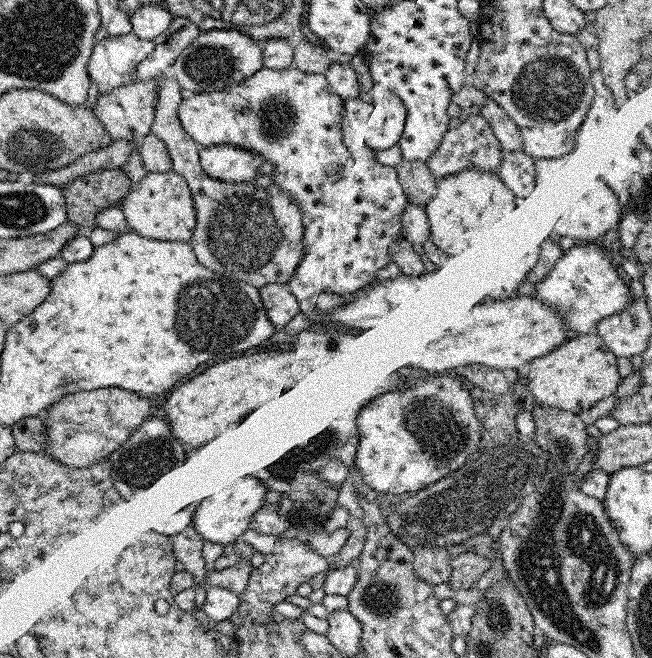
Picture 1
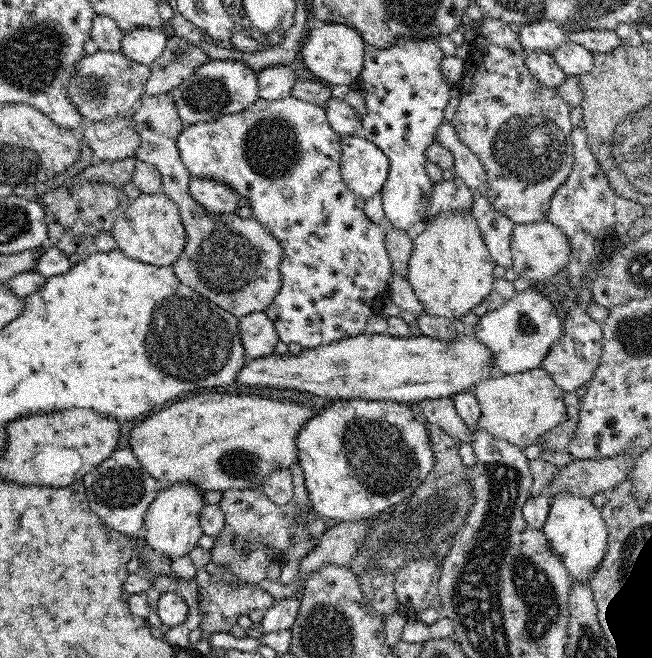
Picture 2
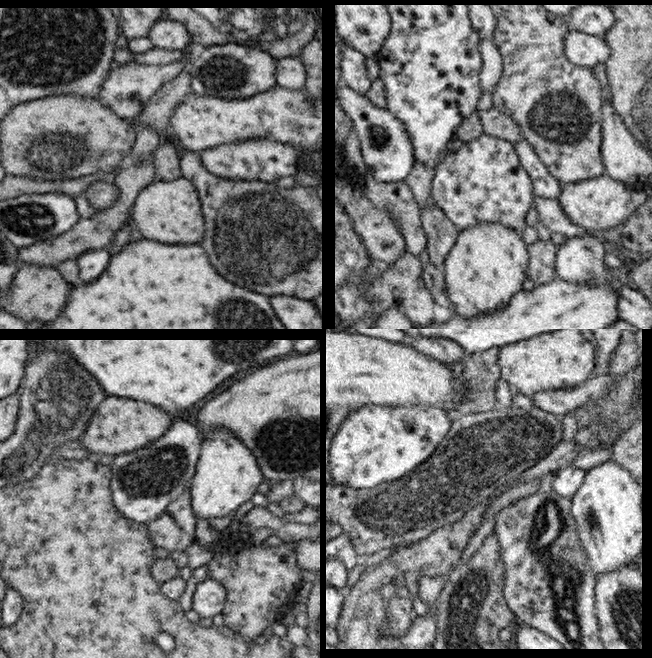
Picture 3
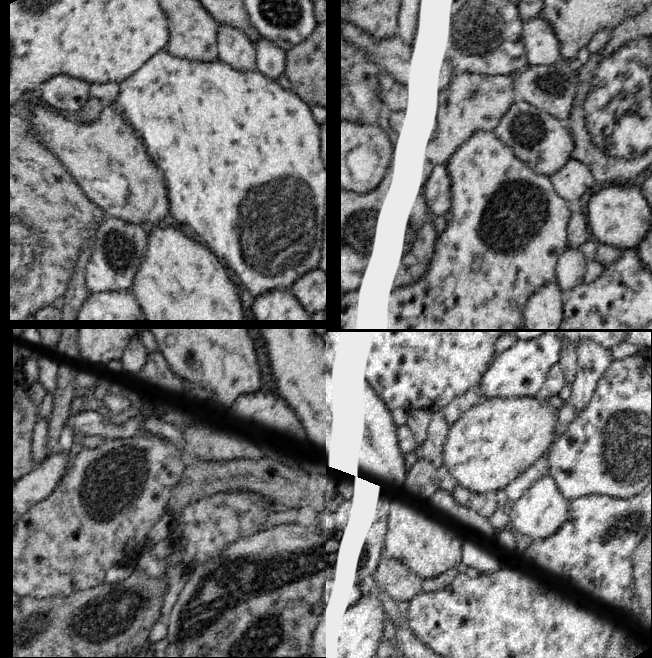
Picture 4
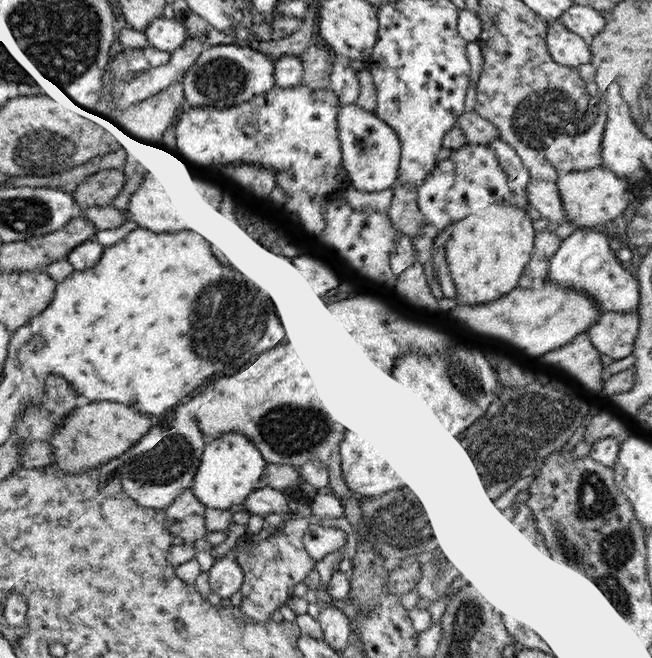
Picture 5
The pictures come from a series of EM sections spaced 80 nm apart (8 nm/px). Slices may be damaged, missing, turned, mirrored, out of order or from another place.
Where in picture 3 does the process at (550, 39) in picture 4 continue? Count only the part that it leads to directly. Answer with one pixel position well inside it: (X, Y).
(167, 35)

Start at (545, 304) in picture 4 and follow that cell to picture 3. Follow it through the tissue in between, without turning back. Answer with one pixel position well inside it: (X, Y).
(387, 151)

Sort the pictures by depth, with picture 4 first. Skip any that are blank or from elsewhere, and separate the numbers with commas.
4, 2, 1, 5, 3

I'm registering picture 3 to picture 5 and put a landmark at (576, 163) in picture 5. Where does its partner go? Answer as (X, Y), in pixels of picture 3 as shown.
(571, 175)

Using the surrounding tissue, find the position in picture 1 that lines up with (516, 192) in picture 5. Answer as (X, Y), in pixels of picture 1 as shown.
(497, 173)

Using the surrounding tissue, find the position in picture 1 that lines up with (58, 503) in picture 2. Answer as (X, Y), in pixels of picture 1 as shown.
(87, 486)

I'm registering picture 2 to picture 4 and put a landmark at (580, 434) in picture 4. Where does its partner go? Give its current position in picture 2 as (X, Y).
(492, 182)

